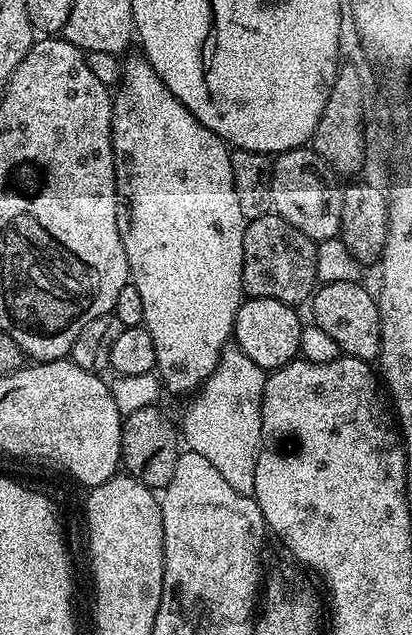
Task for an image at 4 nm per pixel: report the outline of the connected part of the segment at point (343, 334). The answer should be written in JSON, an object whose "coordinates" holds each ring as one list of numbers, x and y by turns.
{"coordinates":[[358,280,322,284,312,297,313,304,313,324,320,326,320,330,326,331,335,340,339,353,367,362,377,361,382,353,382,319,373,291,369,292]]}

